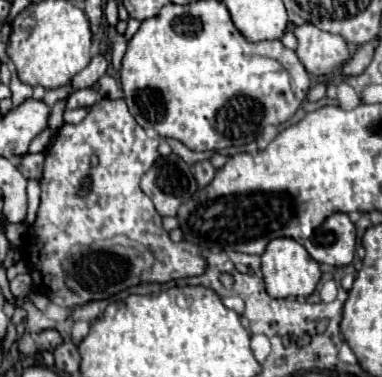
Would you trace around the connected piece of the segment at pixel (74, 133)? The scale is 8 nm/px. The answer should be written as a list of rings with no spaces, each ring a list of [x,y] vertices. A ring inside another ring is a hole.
[[[102,99],[92,105],[90,113],[78,125],[64,123],[58,129],[54,143],[46,151],[46,167],[40,181],[42,195],[34,221],[36,241],[28,241],[26,245],[34,289],[42,291],[52,303],[70,309],[80,305],[78,295],[66,291],[62,271],[62,259],[70,247],[78,243],[126,237],[150,247],[158,259],[164,255],[170,279],[192,277],[206,271],[206,261],[200,257],[198,247],[186,241],[170,241],[168,233],[162,229],[162,217],[156,213],[154,203],[146,201],[146,195],[140,191],[140,177],[160,155],[158,143],[156,137],[148,137],[136,123],[124,99]],[[92,155],[98,157],[96,167],[90,167]],[[86,175],[90,175],[92,187],[86,197],[80,197],[78,187]]]

